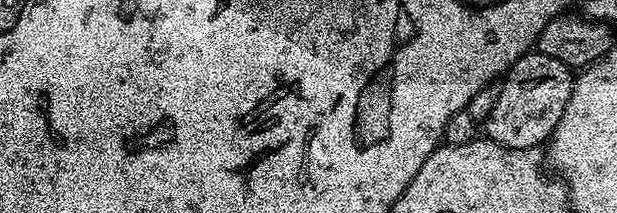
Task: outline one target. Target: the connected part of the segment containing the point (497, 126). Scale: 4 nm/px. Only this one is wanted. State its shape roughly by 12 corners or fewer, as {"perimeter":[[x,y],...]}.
{"perimeter":[[522,55],[501,80],[485,138],[541,148],[568,105],[571,68]]}

